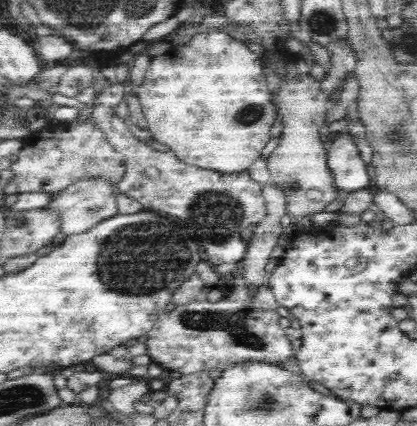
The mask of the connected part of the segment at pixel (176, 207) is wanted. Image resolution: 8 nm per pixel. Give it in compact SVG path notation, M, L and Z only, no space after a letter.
M118 81L110 83L108 87L102 87L100 91L95 93L92 116L97 120L98 127L104 132L106 139L114 148L125 157L125 174L117 183L116 190L121 192L142 204L144 209L148 211L158 211L162 213L162 217L170 219L175 224L194 223L198 227L202 227L202 243L208 253L208 263L214 267L222 264L236 264L244 259L247 244L242 239L242 229L254 227L265 214L265 199L263 198L262 186L252 180L248 170L238 172L236 174L220 173L212 170L203 170L182 163L173 151L158 151L151 146L146 145L138 140L129 130L128 121L116 116L116 107L118 103L125 99L127 95L127 83Z

